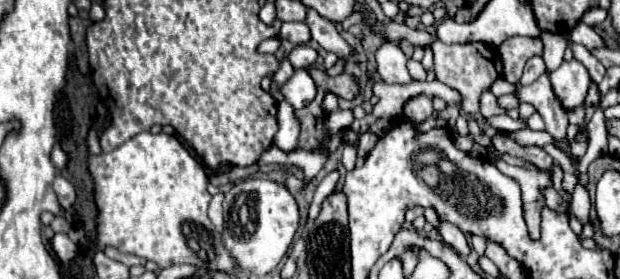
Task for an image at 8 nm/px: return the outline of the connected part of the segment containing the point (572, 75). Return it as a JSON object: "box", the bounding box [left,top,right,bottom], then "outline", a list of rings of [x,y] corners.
{"box":[549,61,591,109],"outline":[[[565,61],[559,69],[549,73],[551,87],[563,105],[563,109],[575,109],[583,105],[583,99],[587,95],[587,87],[591,85],[591,77],[587,69],[577,61]]]}

